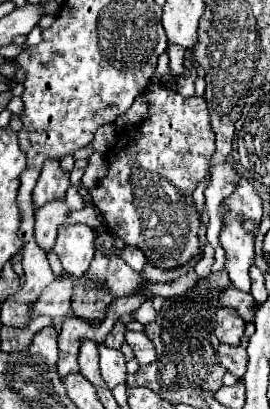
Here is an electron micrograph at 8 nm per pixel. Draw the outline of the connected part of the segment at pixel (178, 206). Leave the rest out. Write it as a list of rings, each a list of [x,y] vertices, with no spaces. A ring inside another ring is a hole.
[[[152,84],[152,86],[144,92],[144,96],[146,96],[146,104],[148,104],[148,116],[146,116],[138,126],[134,126],[128,134],[124,134],[124,136],[116,142],[116,146],[110,150],[110,154],[108,154],[108,174],[102,178],[102,182],[100,182],[98,188],[92,188],[92,190],[90,190],[90,194],[92,194],[92,198],[94,198],[96,208],[102,212],[104,220],[108,222],[110,232],[114,232],[116,236],[120,236],[128,246],[140,248],[140,250],[146,254],[146,258],[148,258],[150,262],[154,262],[156,266],[162,266],[162,268],[168,270],[168,268],[180,266],[182,262],[188,262],[190,258],[194,258],[194,254],[198,254],[198,250],[202,250],[202,248],[200,248],[200,242],[198,242],[200,214],[198,214],[196,208],[194,208],[192,192],[194,192],[194,188],[198,186],[198,182],[200,182],[202,178],[206,178],[208,160],[210,160],[210,156],[214,154],[214,130],[212,130],[212,126],[210,126],[210,112],[208,112],[208,108],[206,108],[206,100],[204,100],[204,98],[196,98],[196,96],[194,96],[194,98],[184,98],[184,96],[178,94],[174,88],[166,88],[164,84]]]

